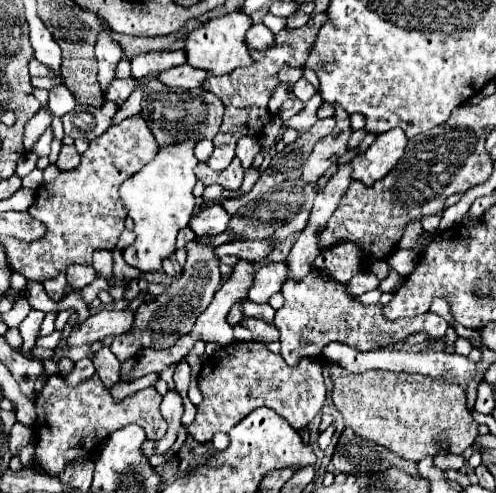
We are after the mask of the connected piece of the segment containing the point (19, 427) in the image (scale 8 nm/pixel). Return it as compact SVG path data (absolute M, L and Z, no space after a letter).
M16 421L12 425L12 431L10 431L10 453L18 455L20 449L30 445L30 443L32 443L32 427Z

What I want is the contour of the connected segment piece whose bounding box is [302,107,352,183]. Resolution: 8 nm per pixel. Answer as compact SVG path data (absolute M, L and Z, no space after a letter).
M336 107L336 127L330 135L326 135L324 139L320 139L320 143L314 145L314 151L302 165L302 179L306 183L318 181L326 173L326 169L336 165L338 159L348 151L350 135L350 115L342 107Z

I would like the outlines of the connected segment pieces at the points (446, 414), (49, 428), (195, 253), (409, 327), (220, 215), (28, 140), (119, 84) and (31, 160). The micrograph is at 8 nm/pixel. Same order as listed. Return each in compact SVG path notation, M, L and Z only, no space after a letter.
M334 369L332 381L334 381L332 401L342 411L344 425L350 427L358 437L376 441L394 451L396 455L400 455L402 459L420 461L426 455L438 455L444 451L462 455L478 435L478 423L466 409L464 391L450 381L432 379L428 375L418 375L418 373L390 373L390 371L348 373L344 369Z
M52 375L34 399L34 433L38 437L34 465L38 465L38 469L46 475L58 477L66 465L92 459L96 447L108 435L112 435L112 431L118 431L130 423L138 423L152 441L160 441L168 431L168 423L160 415L160 403L162 395L156 391L156 387L146 387L122 401L114 401L112 389L104 387L98 375L92 375L88 381L82 381L76 387L70 387L66 381L58 381L58 375Z
M192 240L186 246L188 257L183 267L182 277L174 281L174 289L168 289L166 295L158 295L154 303L144 303L136 309L136 319L132 325L132 331L126 331L124 335L116 335L110 349L116 355L118 361L124 361L140 347L150 349L162 349L172 347L178 339L178 335L184 335L192 329L198 315L208 307L214 293L220 289L220 259L216 257L216 247L202 245Z
M310 269L310 273L300 281L286 281L284 291L284 305L276 311L274 325L280 331L280 355L286 359L288 365L296 365L300 357L304 355L320 355L322 349L332 341L348 343L360 351L374 351L390 343L402 341L410 333L426 331L430 339L438 339L446 335L448 323L444 317L428 311L418 317L408 319L384 319L382 305L364 305L358 301L356 295L350 295L348 285L332 283L328 275L316 275L316 271Z
M212 205L206 207L204 211L200 211L192 221L190 221L190 229L196 233L196 237L204 237L204 235L220 235L226 225L228 225L230 215L226 213L224 207L220 205Z
M44 107L26 123L26 133L24 133L24 147L26 151L32 150L32 145L38 141L40 135L42 135L52 123L52 115L50 111L46 111Z
M130 77L128 79L114 79L112 83L110 83L110 87L108 87L108 91L106 91L106 99L110 99L110 101L116 101L118 105L122 105L128 97L130 97L130 93L135 90L137 85L137 80Z
M32 152L27 153L20 161L18 161L16 175L22 178L33 171L36 168L38 159L39 157L36 154Z

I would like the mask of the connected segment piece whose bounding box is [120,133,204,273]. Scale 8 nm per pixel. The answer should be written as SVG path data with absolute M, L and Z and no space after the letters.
M192 133L190 139L182 143L168 143L162 145L158 155L142 167L136 175L128 177L120 185L120 201L128 209L128 217L134 221L136 241L124 251L124 261L140 271L152 271L162 267L162 259L170 257L176 251L176 233L188 225L194 209L196 199L192 189L196 185L194 167L198 159L194 155L194 147L204 137L200 133Z

